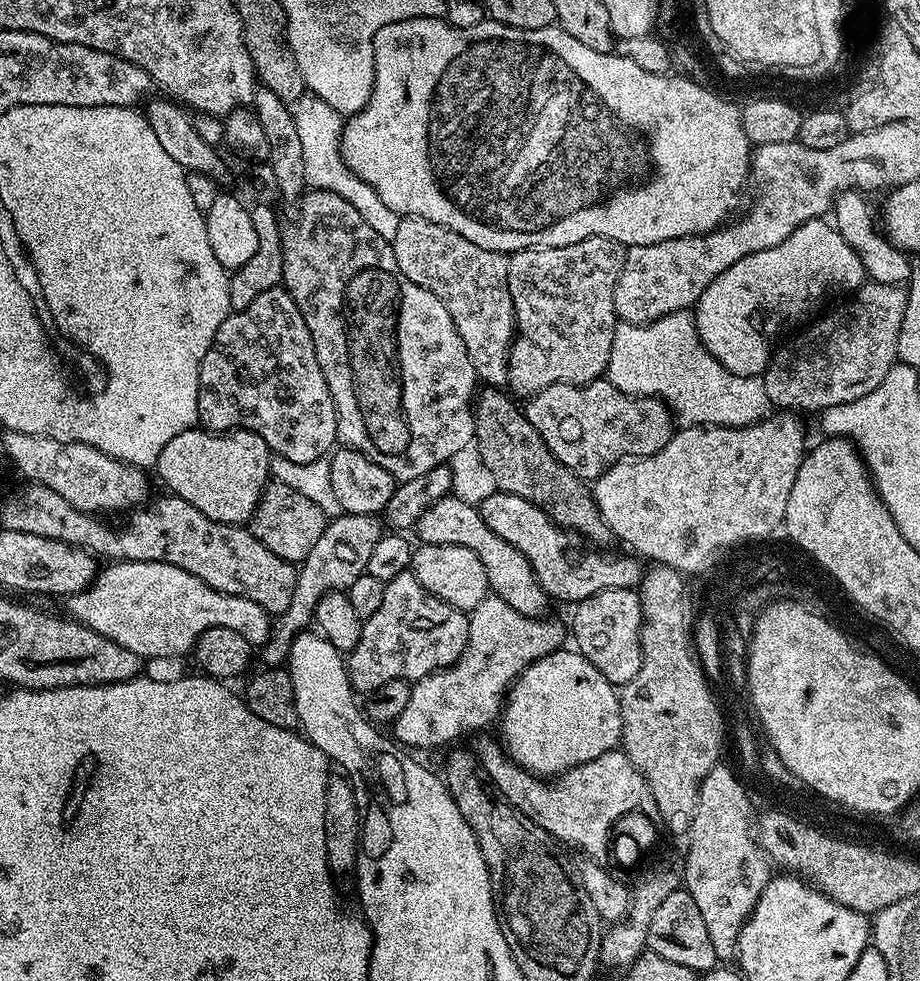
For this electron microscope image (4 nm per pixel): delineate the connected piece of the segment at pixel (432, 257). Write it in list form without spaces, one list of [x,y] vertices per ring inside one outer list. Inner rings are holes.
[[[406,216],[398,222],[398,234],[390,241],[394,258],[410,282],[418,282],[450,310],[454,326],[474,362],[477,377],[488,386],[508,382],[508,354],[517,335],[514,302],[508,285],[508,256],[482,250],[470,238],[426,218]]]

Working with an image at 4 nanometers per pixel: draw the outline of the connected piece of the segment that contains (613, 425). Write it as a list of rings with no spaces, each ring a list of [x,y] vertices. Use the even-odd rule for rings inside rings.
[[[606,378],[594,380],[590,384],[555,384],[546,386],[546,390],[538,390],[527,397],[523,405],[524,417],[538,430],[542,442],[554,454],[562,466],[575,472],[585,482],[595,482],[608,468],[614,464],[627,461],[629,458],[652,456],[670,442],[674,435],[674,416],[667,404],[658,396],[627,396],[618,390]]]

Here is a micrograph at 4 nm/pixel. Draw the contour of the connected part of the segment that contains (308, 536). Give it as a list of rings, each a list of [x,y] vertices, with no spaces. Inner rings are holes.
[[[272,482],[265,487],[264,493],[260,495],[260,504],[254,510],[250,521],[250,531],[266,550],[278,554],[278,558],[288,560],[292,564],[299,565],[301,560],[310,554],[314,542],[322,538],[322,530],[326,523],[326,517],[310,498],[298,494],[298,490],[290,490],[290,486],[279,482]]]

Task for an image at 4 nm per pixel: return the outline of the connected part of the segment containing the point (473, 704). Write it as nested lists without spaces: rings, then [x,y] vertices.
[[[488,595],[486,599],[480,603],[476,608],[471,609],[470,615],[468,616],[468,641],[464,647],[464,653],[457,658],[449,668],[440,668],[437,672],[432,672],[426,678],[415,681],[412,684],[412,693],[410,694],[410,703],[406,705],[402,710],[402,714],[398,714],[396,723],[391,725],[390,732],[393,732],[402,743],[408,748],[440,748],[443,744],[445,746],[451,745],[453,742],[451,740],[456,740],[459,738],[463,732],[473,732],[484,730],[488,723],[495,721],[499,717],[505,703],[506,703],[506,693],[510,685],[522,675],[525,670],[538,658],[542,658],[546,654],[557,651],[561,647],[560,644],[566,640],[566,628],[559,624],[556,620],[548,620],[549,618],[537,618],[534,616],[520,616],[518,610],[514,610],[510,606],[506,606],[506,602],[502,602],[502,598],[497,596]]]

